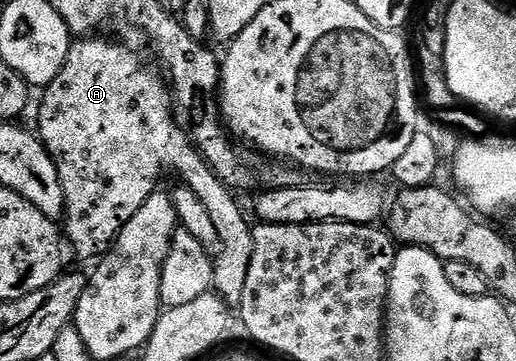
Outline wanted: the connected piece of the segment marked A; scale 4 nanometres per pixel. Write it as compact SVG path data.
M89 35L83 39L76 39L73 40L72 46L68 49L68 54L66 55L66 63L62 67L62 71L58 71L58 75L56 78L54 78L48 86L43 90L44 98L40 101L40 109L44 113L52 113L52 141L50 140L50 152L53 157L58 159L58 164L60 167L60 170L58 171L58 179L62 183L62 191L64 192L64 215L62 218L62 233L63 236L66 238L67 244L70 246L72 244L72 249L74 252L77 253L80 257L93 257L93 259L99 258L101 256L102 251L107 250L109 246L111 246L112 242L115 241L116 236L118 235L118 231L122 231L122 227L129 221L130 219L134 219L134 211L138 211L138 207L142 207L142 203L146 203L146 199L151 195L151 193L157 192L158 186L156 185L160 181L160 176L163 175L163 173L177 173L178 176L180 176L179 180L183 182L183 184L188 186L188 189L190 191L194 191L194 195L198 195L198 199L202 199L202 207L206 207L206 215L210 215L210 220L214 222L214 231L218 235L218 239L220 240L220 248L218 252L215 254L214 257L214 264L212 267L212 289L216 292L216 294L219 295L224 300L224 304L229 307L236 307L239 306L240 300L242 299L242 290L246 287L246 275L250 271L250 259L252 258L252 230L253 226L251 224L248 225L248 221L246 218L244 218L244 213L242 210L240 210L240 205L238 202L235 201L234 198L232 198L233 190L229 188L229 186L224 184L224 181L222 179L218 179L218 175L214 175L212 173L212 170L209 169L206 162L204 162L204 157L202 154L198 152L196 149L196 146L189 134L186 132L186 129L183 129L182 126L179 125L178 122L176 122L176 117L174 114L172 114L172 100L174 100L173 94L170 92L170 85L167 80L164 81L162 78L159 77L158 74L155 73L154 70L151 69L150 66L144 65L144 61L142 58L139 57L136 53L131 53L130 50L127 49L124 45L115 45L112 41L103 41L102 38L100 38L100 35Z

